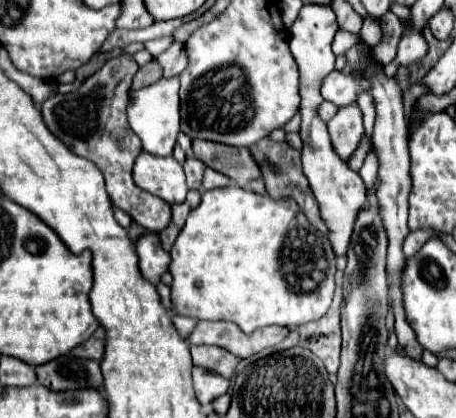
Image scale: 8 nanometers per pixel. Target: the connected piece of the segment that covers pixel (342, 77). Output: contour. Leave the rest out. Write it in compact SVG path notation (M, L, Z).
M330 72L322 80L322 98L328 102L334 102L336 106L346 106L356 102L356 96L370 88L370 82L364 78L356 80L352 74L344 72Z

